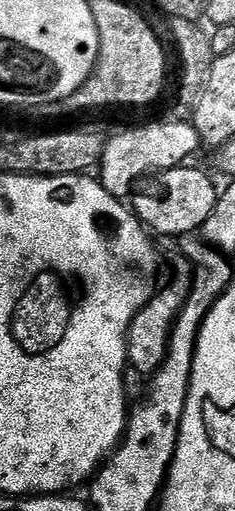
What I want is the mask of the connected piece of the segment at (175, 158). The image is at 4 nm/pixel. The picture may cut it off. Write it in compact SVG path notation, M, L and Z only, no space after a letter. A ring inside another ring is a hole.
M180 120L174 122L156 122L148 126L130 128L120 134L114 135L112 138L111 136L109 137L102 157L102 169L104 168L102 183L110 195L117 198L127 197L129 193L133 191L133 189L131 190L132 183L134 183L139 176L146 175L148 170L152 171L154 174L166 169L181 167L186 161L189 161L186 159L197 149L199 150L200 147L200 136L197 134L196 128L186 120L184 120L184 122Z

